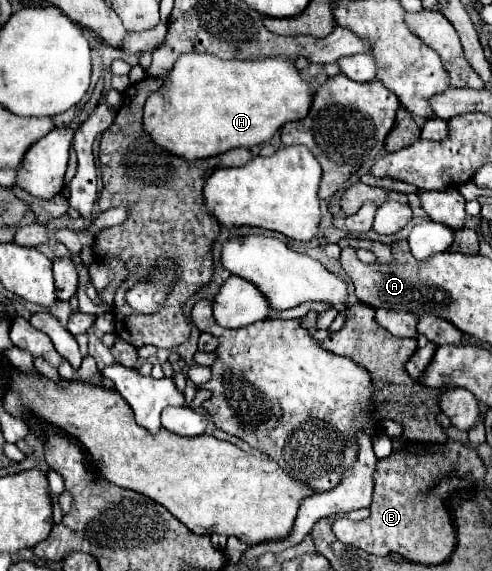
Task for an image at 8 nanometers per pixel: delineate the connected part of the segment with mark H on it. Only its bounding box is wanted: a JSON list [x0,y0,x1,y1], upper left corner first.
[143,54,315,160]

